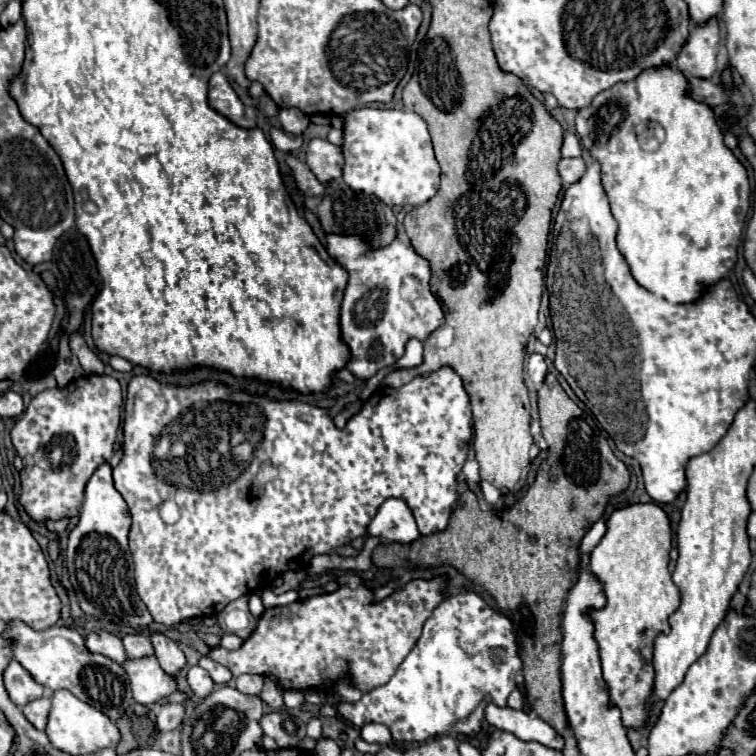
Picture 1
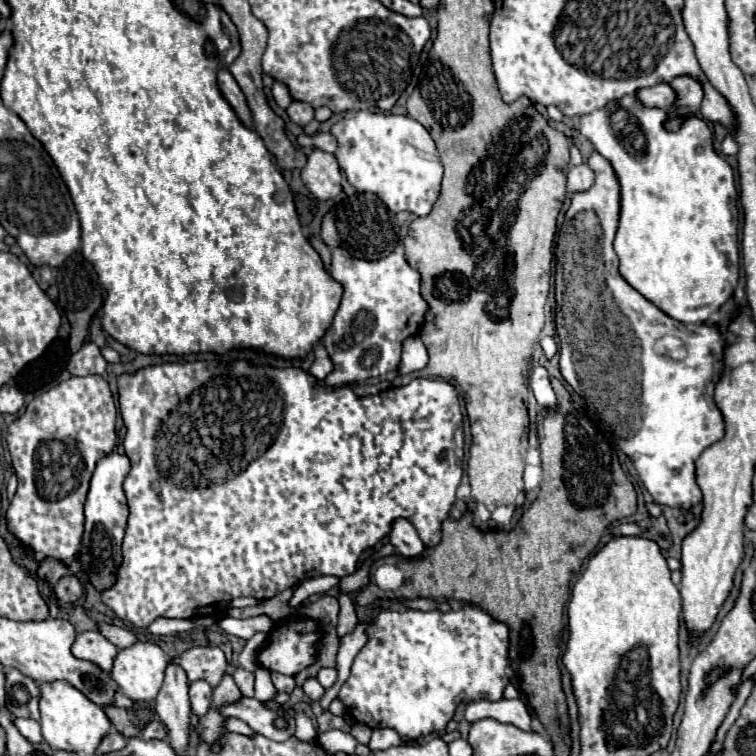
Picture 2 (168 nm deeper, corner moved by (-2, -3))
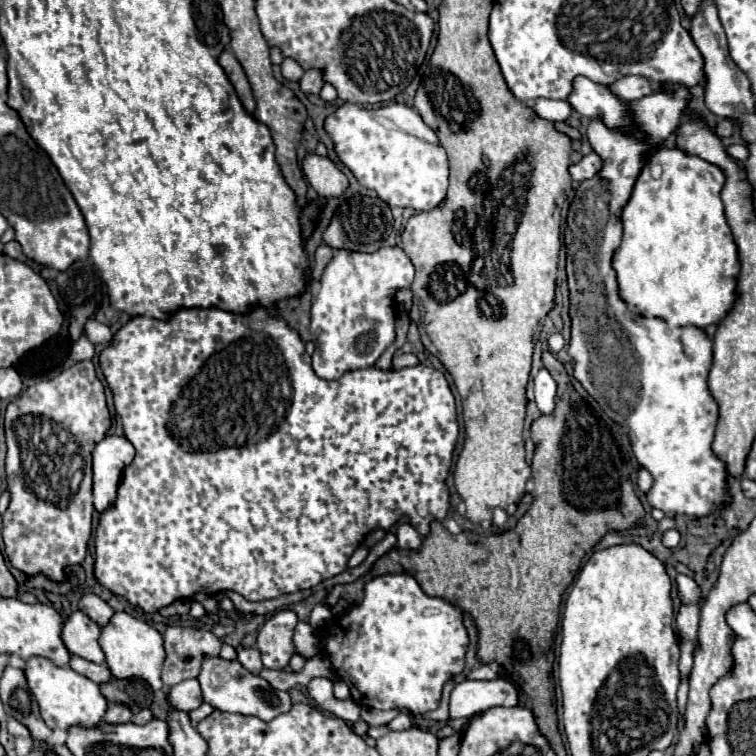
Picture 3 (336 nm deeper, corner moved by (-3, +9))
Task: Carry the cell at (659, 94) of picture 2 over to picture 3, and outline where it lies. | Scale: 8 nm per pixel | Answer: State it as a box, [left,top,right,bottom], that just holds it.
[609,76,653,102]

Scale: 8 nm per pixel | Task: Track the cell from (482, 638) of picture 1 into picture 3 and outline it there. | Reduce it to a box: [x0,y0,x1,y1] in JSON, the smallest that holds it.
[319,572,469,710]

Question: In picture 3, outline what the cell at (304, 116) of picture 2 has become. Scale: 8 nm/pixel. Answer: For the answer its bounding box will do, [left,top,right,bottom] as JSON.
[301,68,323,94]

